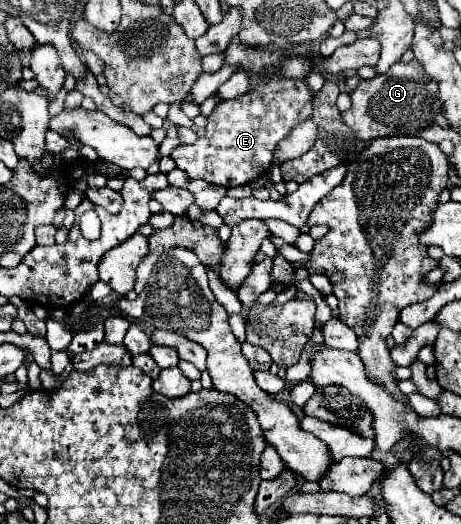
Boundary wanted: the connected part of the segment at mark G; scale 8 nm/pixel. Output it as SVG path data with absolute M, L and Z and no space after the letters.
M413 59L411 63L397 63L383 75L361 81L351 93L351 107L341 113L341 121L355 133L361 141L371 141L377 137L393 135L395 129L405 127L405 131L415 133L417 129L429 125L441 113L441 103L437 99L437 85L423 67Z

